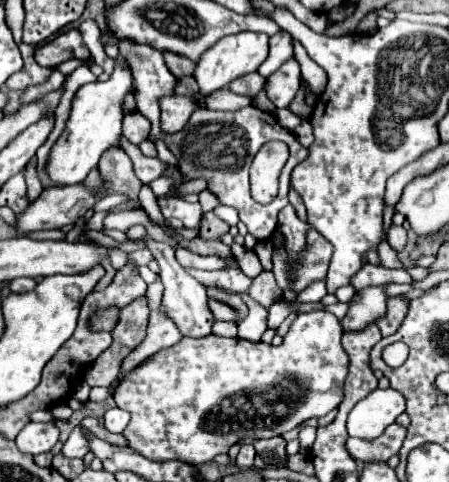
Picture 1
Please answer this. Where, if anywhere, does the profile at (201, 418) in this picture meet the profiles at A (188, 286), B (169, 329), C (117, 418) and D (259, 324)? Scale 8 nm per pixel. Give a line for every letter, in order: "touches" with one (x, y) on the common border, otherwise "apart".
A: touches (196, 337)
B: touches (159, 350)
C: touches (126, 412)
D: touches (247, 339)

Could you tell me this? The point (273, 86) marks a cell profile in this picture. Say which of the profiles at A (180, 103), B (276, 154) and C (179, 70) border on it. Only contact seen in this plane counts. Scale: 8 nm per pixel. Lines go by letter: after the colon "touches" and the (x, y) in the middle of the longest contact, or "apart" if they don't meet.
A: apart
B: apart
C: apart

